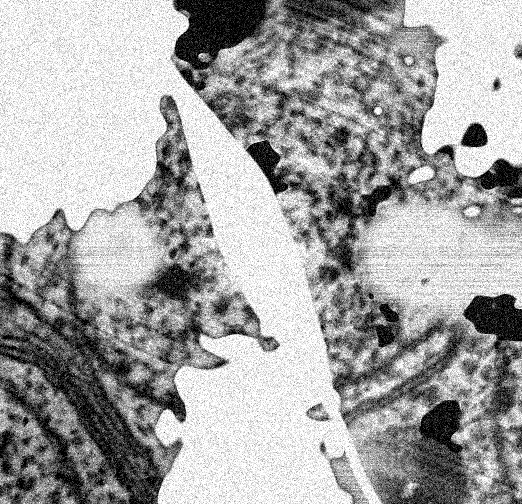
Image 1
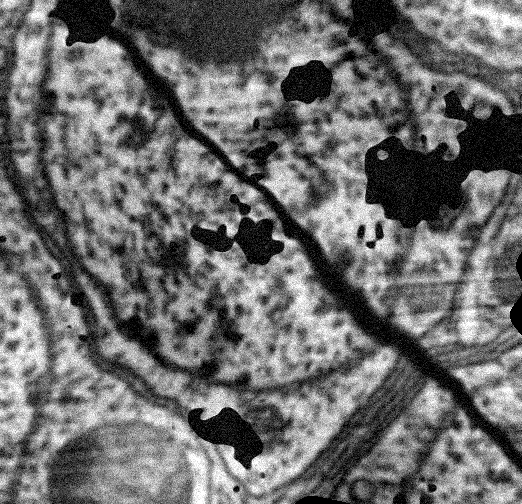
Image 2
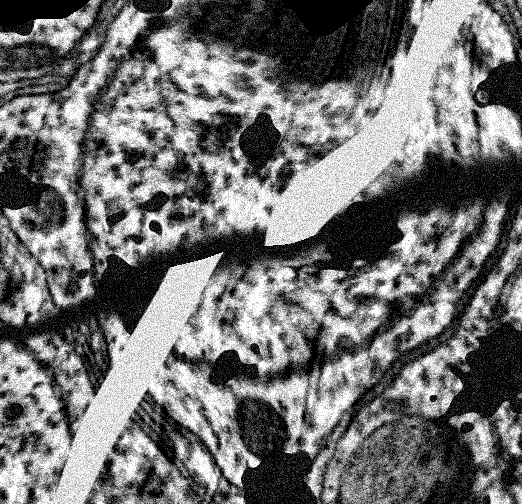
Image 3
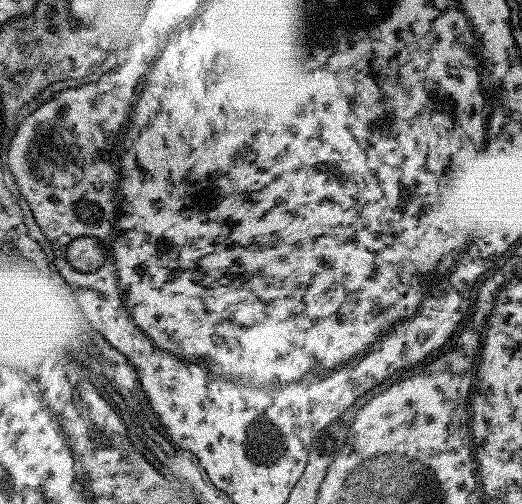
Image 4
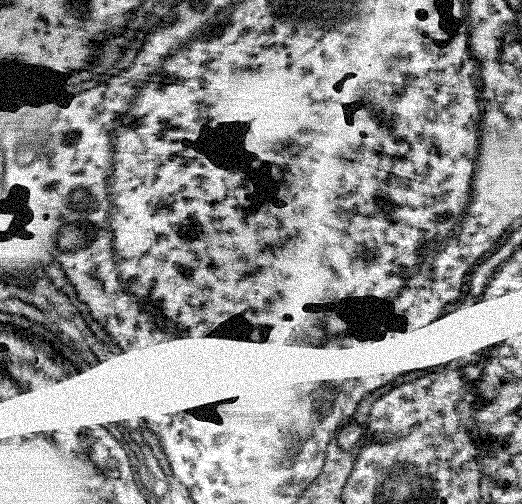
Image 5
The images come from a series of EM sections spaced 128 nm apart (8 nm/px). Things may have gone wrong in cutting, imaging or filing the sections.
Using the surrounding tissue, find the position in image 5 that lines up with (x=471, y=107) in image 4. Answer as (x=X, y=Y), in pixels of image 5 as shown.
(x=466, y=65)

